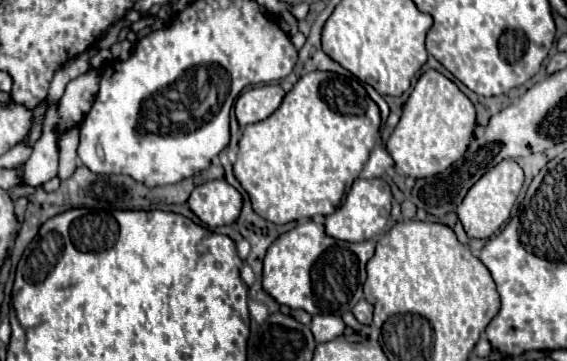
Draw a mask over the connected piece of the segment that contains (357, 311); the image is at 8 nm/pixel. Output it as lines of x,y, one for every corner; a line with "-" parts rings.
361,299
361,301
353,307
353,315
355,315
355,319
357,319
359,323
371,325
371,323
373,323
373,307
371,307
371,303
367,303
365,299

